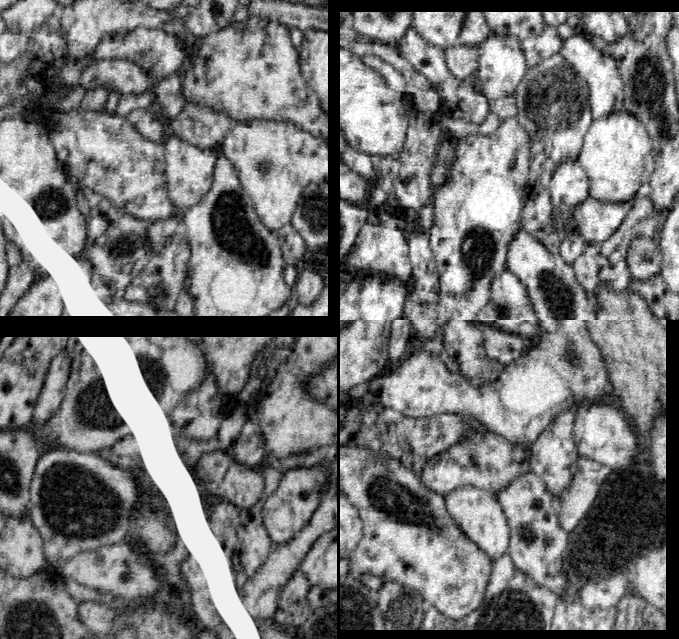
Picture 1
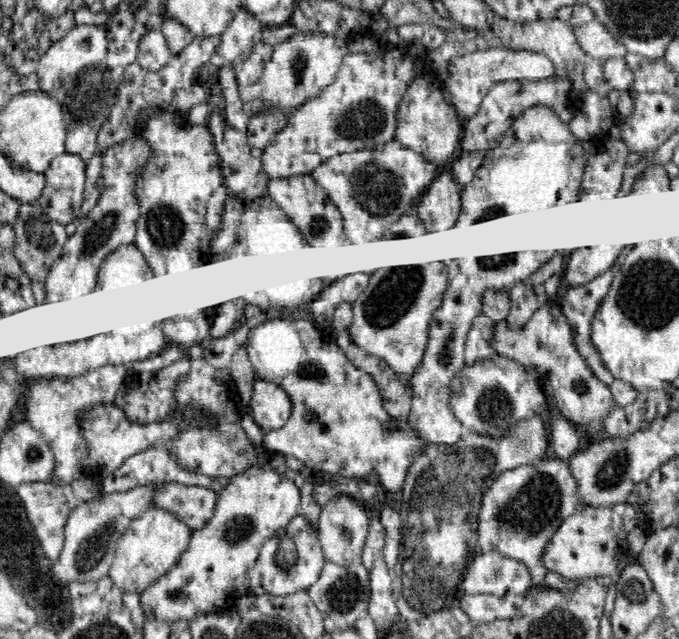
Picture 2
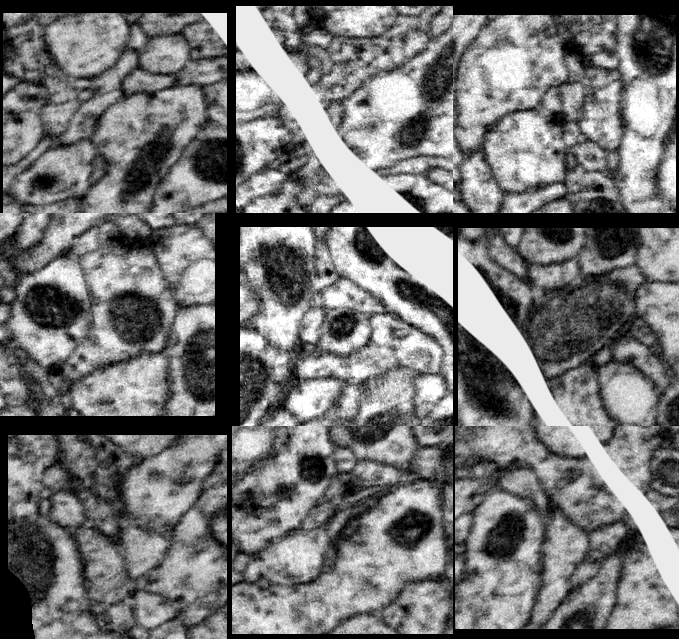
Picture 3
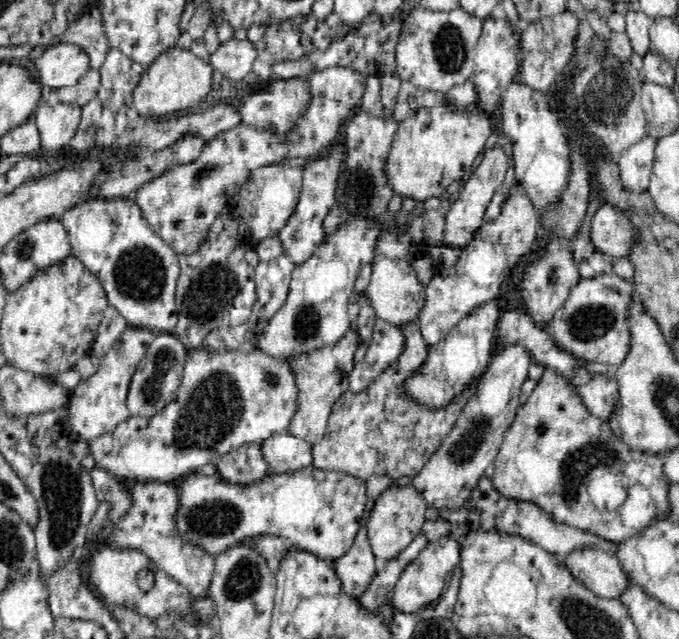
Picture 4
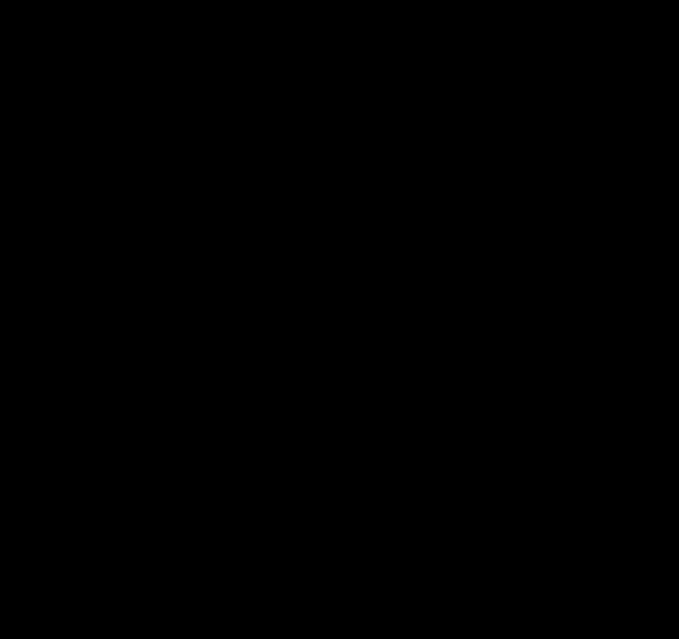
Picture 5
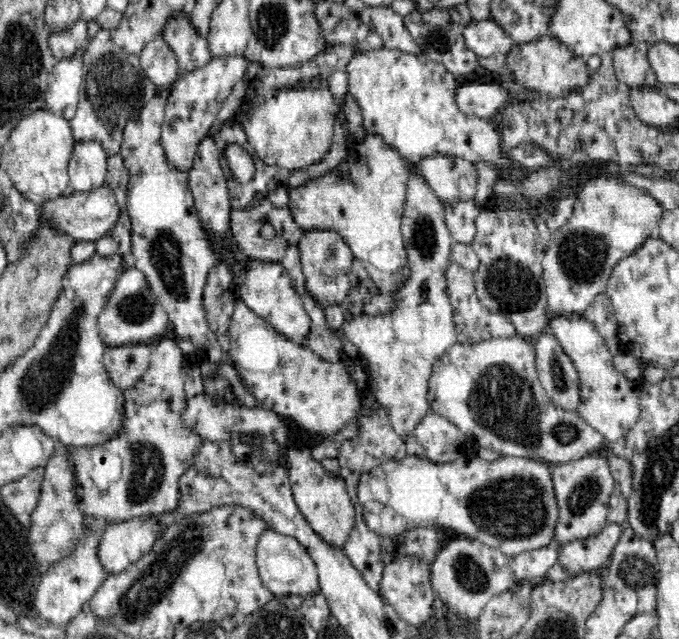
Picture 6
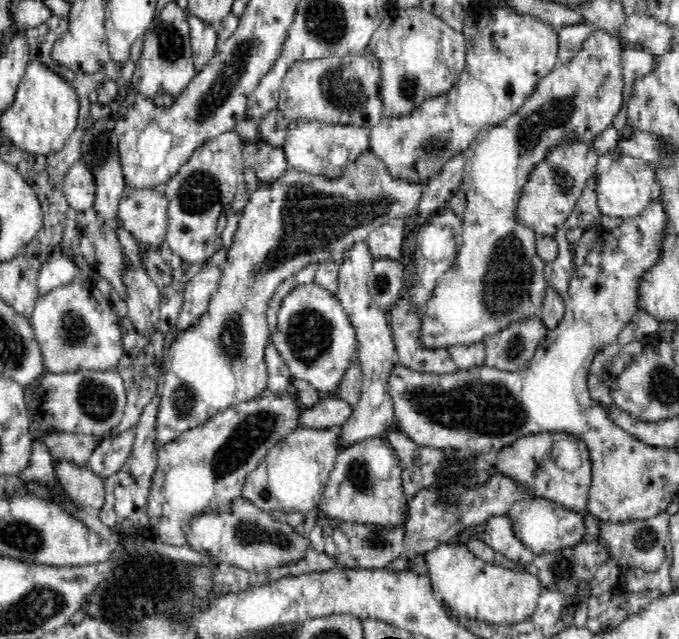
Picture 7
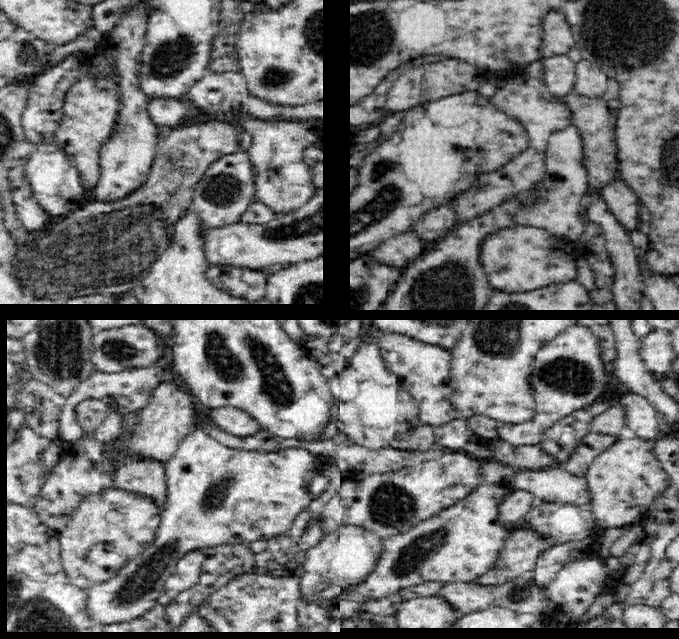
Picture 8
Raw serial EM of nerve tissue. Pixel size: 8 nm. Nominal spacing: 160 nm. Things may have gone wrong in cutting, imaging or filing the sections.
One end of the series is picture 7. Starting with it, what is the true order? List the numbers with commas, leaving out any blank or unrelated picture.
7, 3, 8, 2, 1, 6, 4

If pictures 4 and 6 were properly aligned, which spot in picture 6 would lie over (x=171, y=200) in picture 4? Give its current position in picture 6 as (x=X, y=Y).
(x=552, y=192)

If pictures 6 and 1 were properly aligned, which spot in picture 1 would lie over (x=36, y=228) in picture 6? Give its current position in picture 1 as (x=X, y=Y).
(x=607, y=237)

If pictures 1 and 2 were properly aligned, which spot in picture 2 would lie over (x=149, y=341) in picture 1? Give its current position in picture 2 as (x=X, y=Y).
(x=492, y=372)

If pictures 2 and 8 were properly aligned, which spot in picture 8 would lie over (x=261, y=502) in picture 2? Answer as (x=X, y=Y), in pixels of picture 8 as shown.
(x=148, y=433)

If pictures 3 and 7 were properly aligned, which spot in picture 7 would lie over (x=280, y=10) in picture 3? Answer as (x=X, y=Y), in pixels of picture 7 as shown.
(x=87, y=262)

